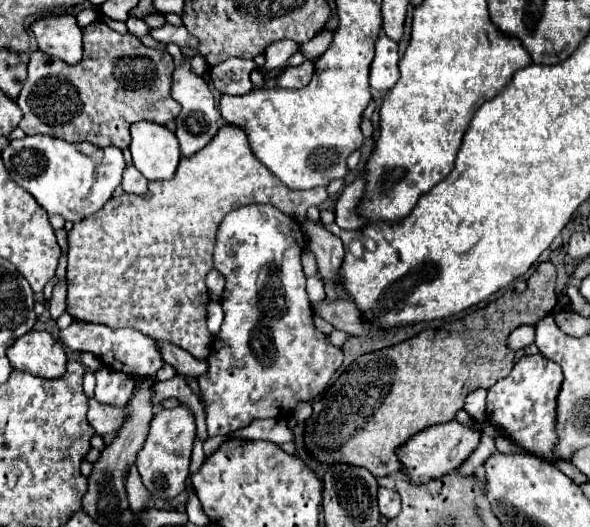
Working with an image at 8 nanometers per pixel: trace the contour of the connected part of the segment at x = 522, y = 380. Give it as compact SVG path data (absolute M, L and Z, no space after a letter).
M524 355L514 365L512 373L488 389L486 421L502 431L504 437L514 441L528 453L554 465L558 459L554 447L558 445L556 433L556 399L562 385L562 369L544 355Z

